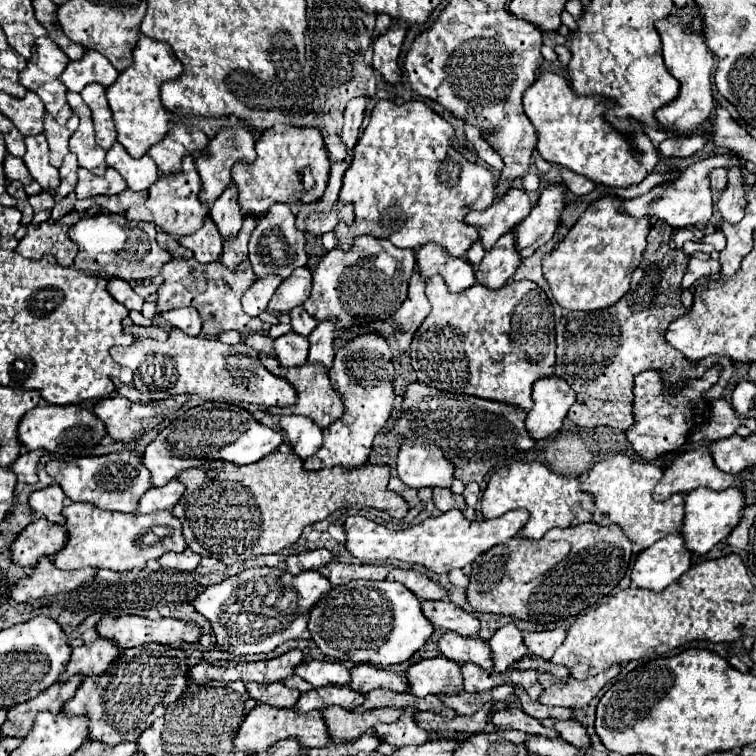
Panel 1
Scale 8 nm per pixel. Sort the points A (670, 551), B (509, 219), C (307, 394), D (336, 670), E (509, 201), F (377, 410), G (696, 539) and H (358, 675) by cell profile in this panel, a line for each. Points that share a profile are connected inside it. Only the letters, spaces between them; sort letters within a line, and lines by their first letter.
A
B E
C
D
F
G
H

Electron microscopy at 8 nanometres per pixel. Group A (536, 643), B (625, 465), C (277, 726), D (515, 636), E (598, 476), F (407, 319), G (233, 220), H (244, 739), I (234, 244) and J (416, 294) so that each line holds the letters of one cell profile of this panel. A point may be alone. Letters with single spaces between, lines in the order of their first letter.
A
B E
C H
D
F J
G
I

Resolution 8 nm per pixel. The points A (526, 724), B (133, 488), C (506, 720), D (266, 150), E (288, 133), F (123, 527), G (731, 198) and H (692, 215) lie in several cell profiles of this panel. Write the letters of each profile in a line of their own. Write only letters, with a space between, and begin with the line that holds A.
A C
B
D E
F
G
H

